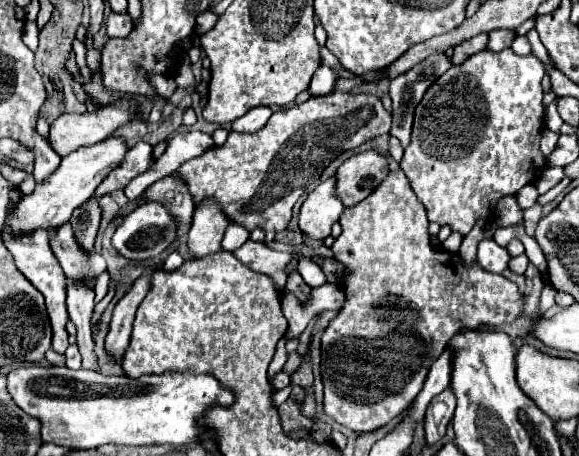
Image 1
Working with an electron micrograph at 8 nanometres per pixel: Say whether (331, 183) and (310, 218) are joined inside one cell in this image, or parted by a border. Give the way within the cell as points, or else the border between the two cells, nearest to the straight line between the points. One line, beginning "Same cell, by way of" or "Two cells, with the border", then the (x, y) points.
Same cell, by way of (324, 204)

